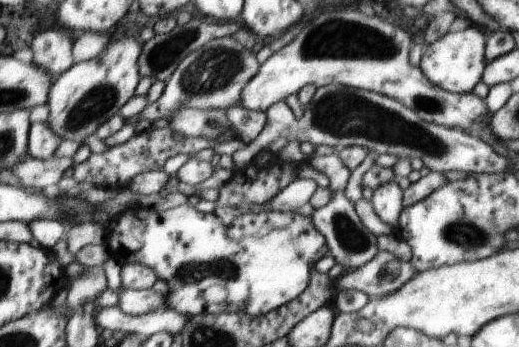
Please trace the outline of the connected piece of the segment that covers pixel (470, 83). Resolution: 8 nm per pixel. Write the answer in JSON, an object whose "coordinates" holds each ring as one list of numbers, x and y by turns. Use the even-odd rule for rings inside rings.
{"coordinates":[[471,24,465,29,448,32,448,35,439,37,423,49,419,61,420,71,432,85,438,85,445,92,465,94,480,81,482,67,486,65,482,53,484,53,484,37,480,37,480,31,474,29,474,25]]}

